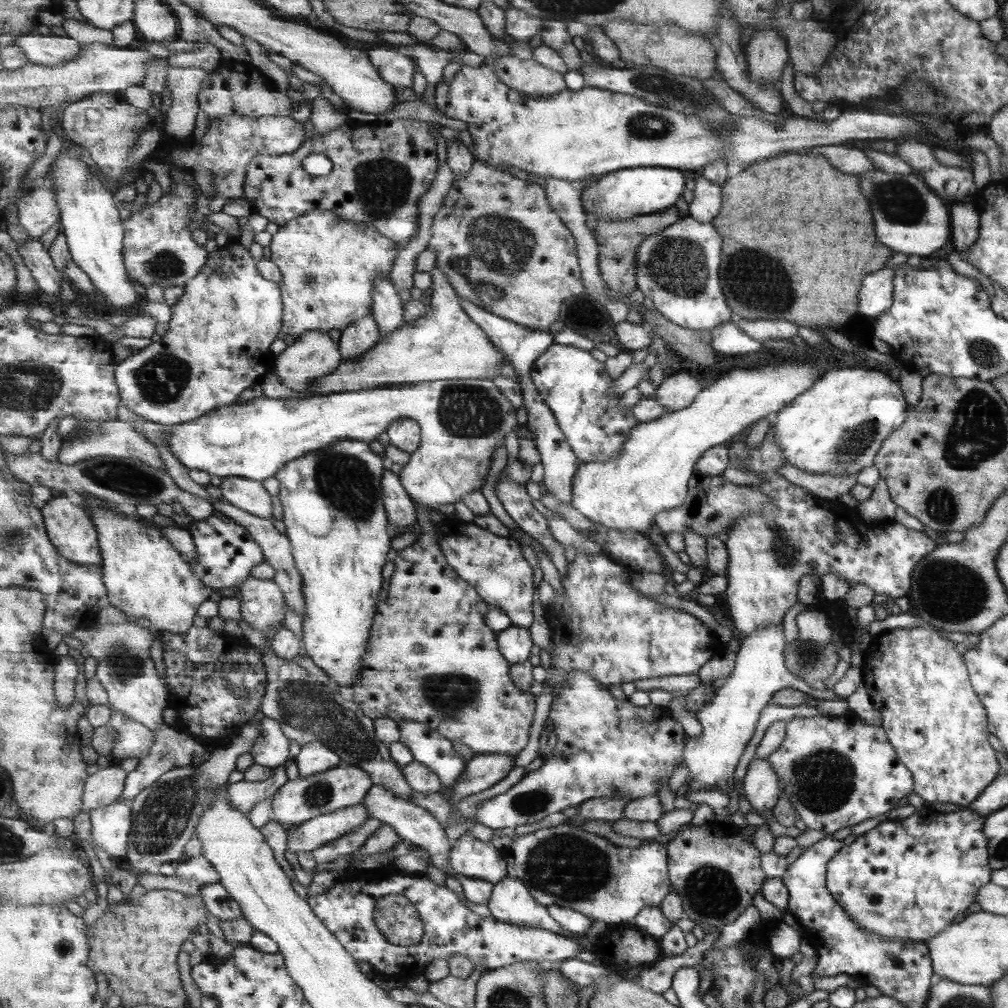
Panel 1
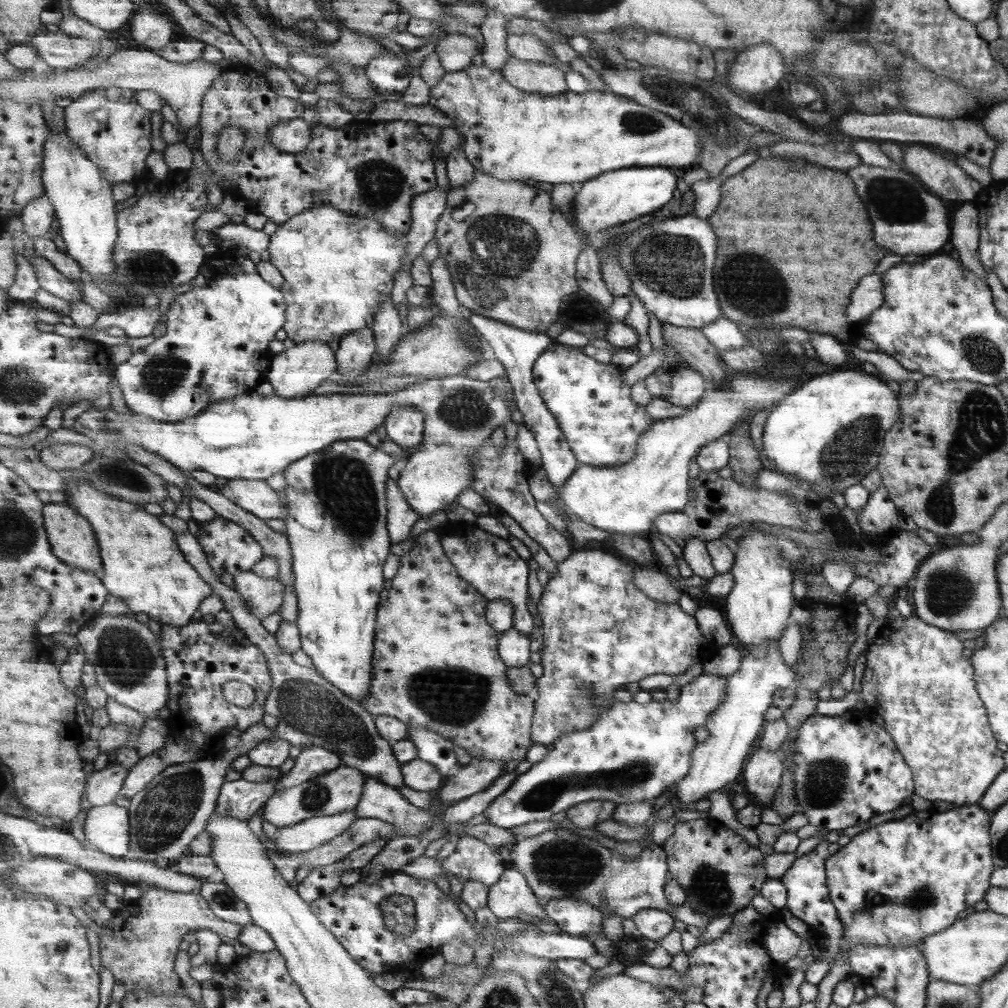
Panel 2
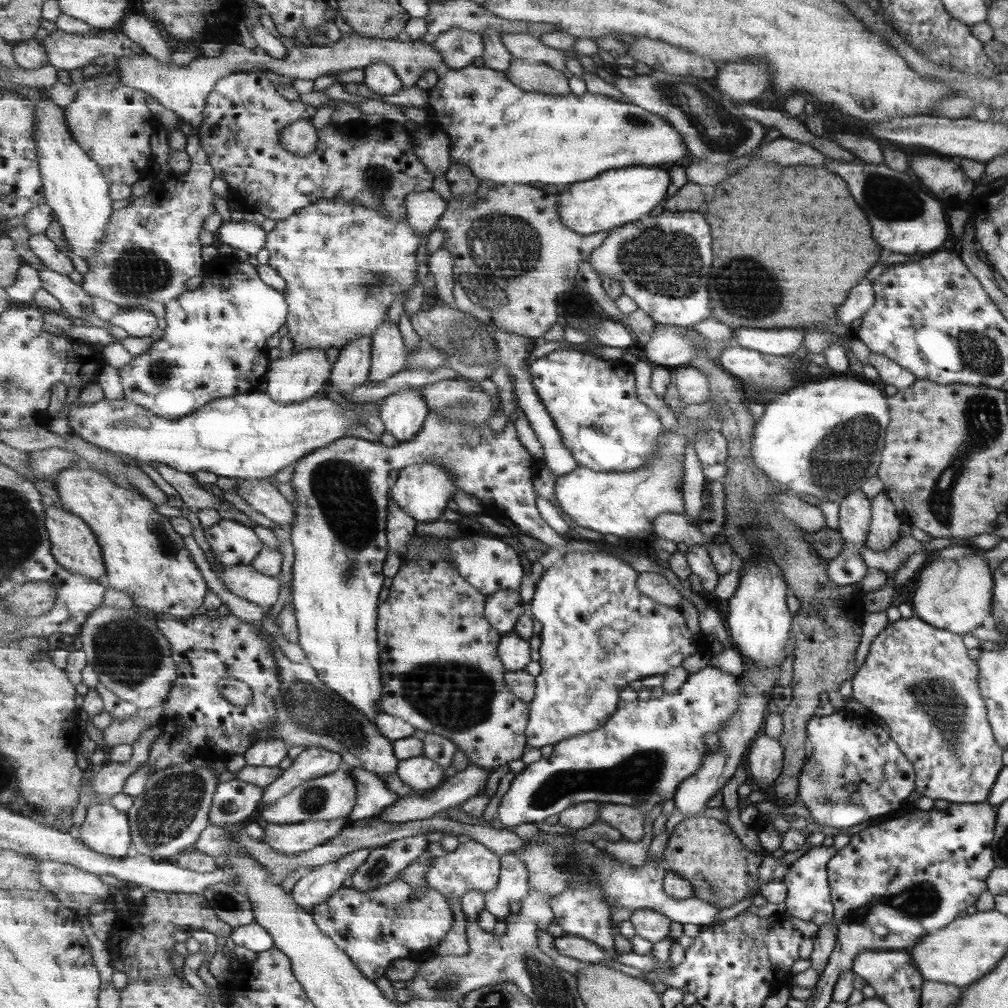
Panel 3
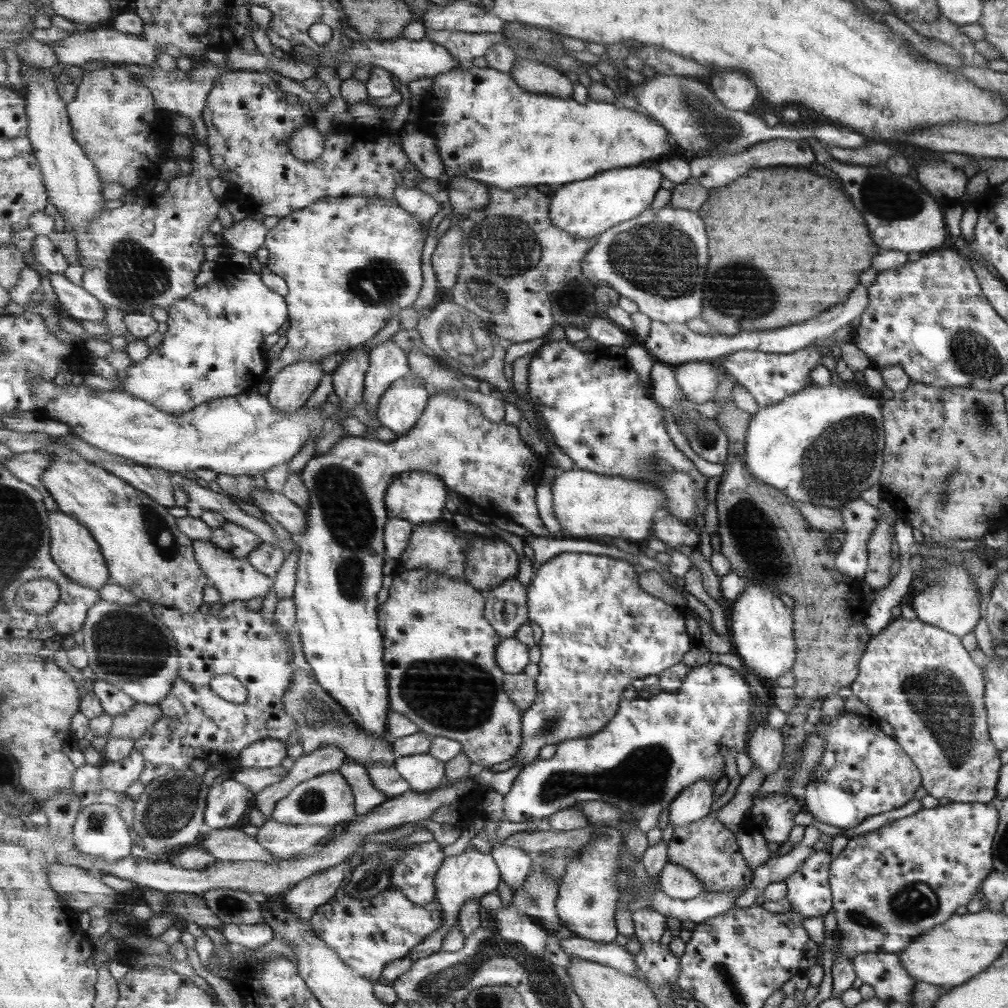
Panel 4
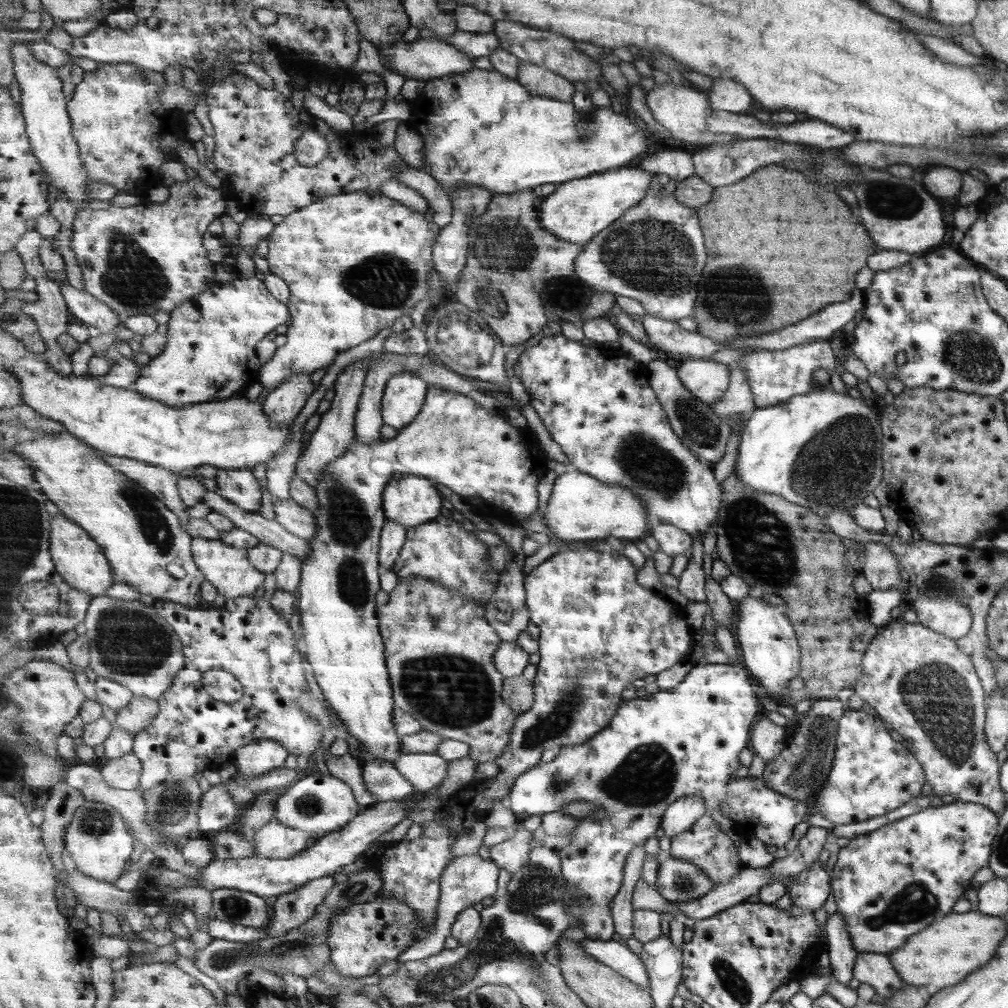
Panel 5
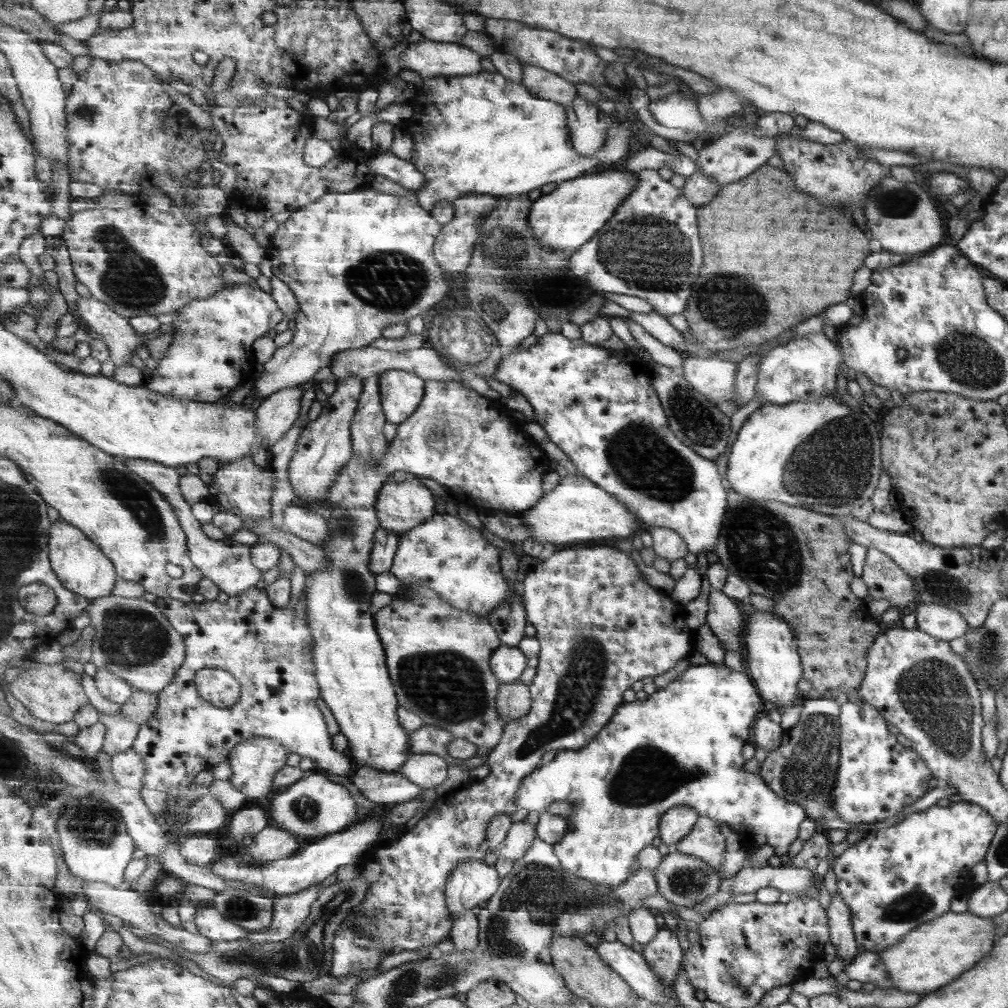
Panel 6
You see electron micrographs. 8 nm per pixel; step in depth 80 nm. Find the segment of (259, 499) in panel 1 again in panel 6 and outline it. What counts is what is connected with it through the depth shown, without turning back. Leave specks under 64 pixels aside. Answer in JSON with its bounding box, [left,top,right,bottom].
[285,505,330,547]

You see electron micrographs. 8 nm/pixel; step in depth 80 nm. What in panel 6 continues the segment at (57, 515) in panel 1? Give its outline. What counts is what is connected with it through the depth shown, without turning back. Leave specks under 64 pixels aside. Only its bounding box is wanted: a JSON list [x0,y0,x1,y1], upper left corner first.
[50,518,119,603]

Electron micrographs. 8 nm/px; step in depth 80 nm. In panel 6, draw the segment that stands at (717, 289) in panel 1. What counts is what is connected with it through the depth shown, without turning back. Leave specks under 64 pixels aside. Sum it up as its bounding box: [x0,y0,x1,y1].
[571,170,703,318]

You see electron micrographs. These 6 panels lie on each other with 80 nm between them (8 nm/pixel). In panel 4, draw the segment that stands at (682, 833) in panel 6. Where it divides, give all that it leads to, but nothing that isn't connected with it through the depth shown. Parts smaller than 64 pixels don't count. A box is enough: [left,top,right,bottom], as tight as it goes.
[668,778,715,830]

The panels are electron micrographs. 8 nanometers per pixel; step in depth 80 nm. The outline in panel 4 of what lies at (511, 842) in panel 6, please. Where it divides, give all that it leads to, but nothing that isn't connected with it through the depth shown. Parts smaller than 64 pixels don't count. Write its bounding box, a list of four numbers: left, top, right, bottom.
[491,845,532,891]

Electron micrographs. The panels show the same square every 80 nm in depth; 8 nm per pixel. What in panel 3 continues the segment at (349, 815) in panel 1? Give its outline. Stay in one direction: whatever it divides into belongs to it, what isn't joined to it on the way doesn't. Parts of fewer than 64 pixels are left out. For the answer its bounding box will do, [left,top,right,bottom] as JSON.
[263,818,348,854]

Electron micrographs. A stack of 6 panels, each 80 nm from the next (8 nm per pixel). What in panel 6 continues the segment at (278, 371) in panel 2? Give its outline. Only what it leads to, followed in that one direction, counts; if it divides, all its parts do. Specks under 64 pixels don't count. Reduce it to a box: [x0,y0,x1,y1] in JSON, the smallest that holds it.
[256,385,303,451]

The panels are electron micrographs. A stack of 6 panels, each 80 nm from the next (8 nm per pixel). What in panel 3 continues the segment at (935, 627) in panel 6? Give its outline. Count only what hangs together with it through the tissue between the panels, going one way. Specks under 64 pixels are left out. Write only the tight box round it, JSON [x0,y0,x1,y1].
[911,555,991,635]

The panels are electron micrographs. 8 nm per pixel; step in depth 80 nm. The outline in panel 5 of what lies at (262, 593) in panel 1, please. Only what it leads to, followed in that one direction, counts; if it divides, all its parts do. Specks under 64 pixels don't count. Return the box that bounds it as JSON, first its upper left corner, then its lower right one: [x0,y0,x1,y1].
[192,537,267,599]

